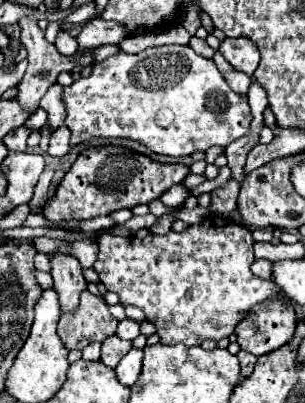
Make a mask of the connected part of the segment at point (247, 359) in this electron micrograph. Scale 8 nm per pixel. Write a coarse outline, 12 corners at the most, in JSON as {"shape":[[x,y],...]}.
{"shape":[[239,351],[237,359],[241,365],[239,383],[253,371],[257,361],[255,355]]}

